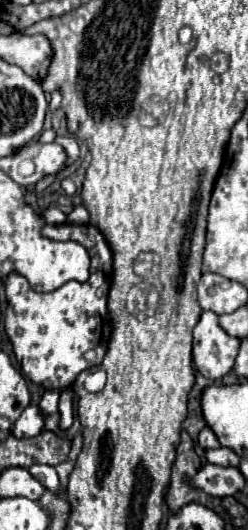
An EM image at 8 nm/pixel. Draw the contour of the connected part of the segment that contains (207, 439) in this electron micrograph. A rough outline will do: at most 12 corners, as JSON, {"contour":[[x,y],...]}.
{"contour":[[209,426],[201,430],[199,444],[205,450],[219,446]]}

